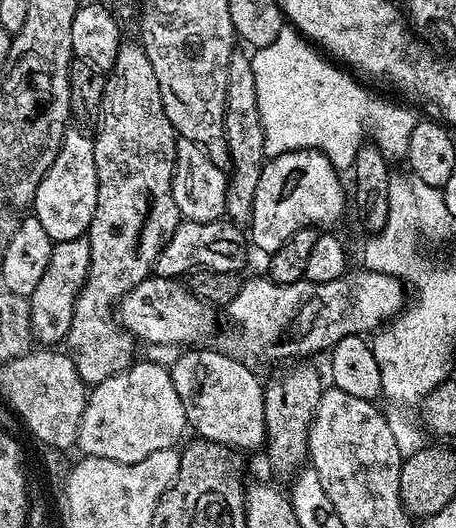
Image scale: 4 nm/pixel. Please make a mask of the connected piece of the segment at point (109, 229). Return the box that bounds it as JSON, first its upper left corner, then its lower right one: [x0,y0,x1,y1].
[66,43,182,386]

